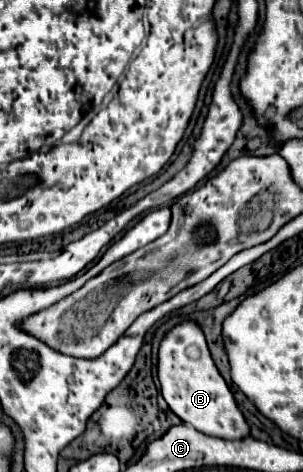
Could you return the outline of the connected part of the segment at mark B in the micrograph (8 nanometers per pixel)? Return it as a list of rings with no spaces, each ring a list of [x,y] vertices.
[[[183,318],[163,336],[159,344],[157,378],[165,402],[181,418],[183,424],[189,424],[203,434],[223,440],[243,440],[251,434],[229,386],[225,384],[221,374],[217,372],[217,366],[211,360],[203,330],[197,322]]]

